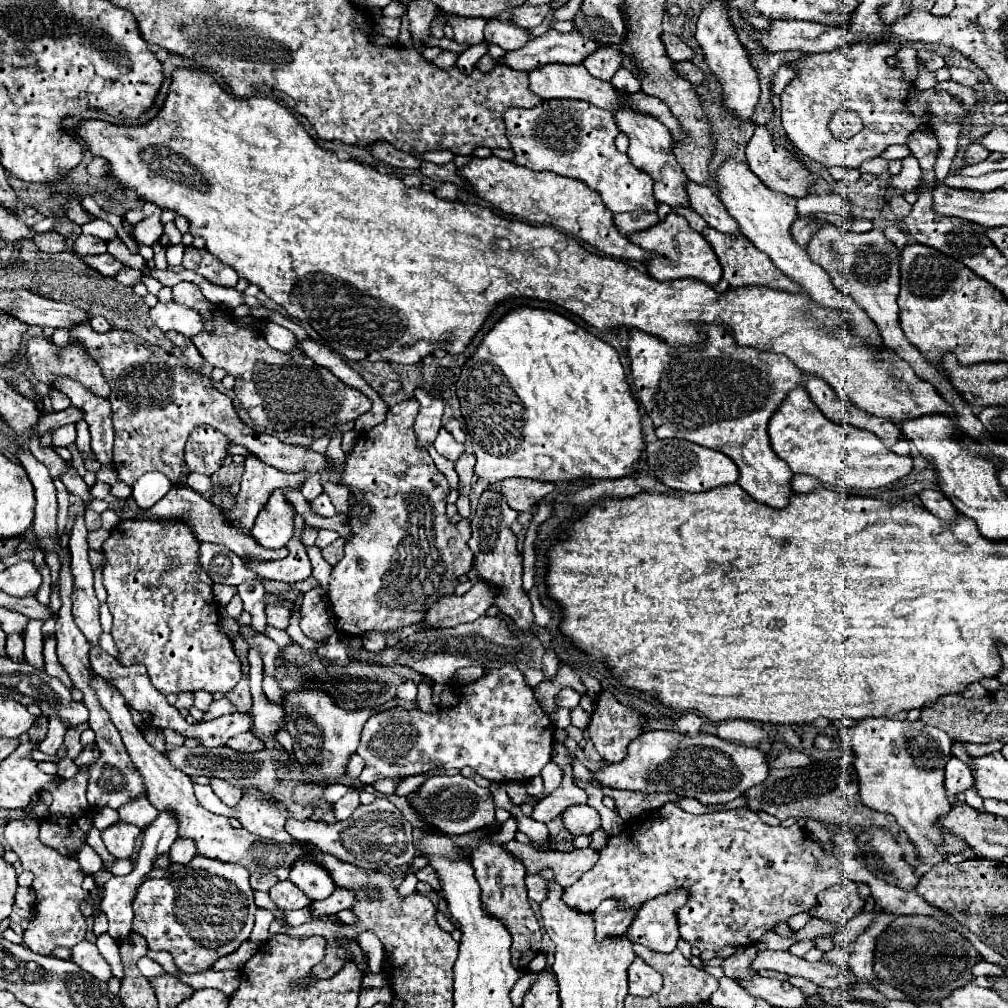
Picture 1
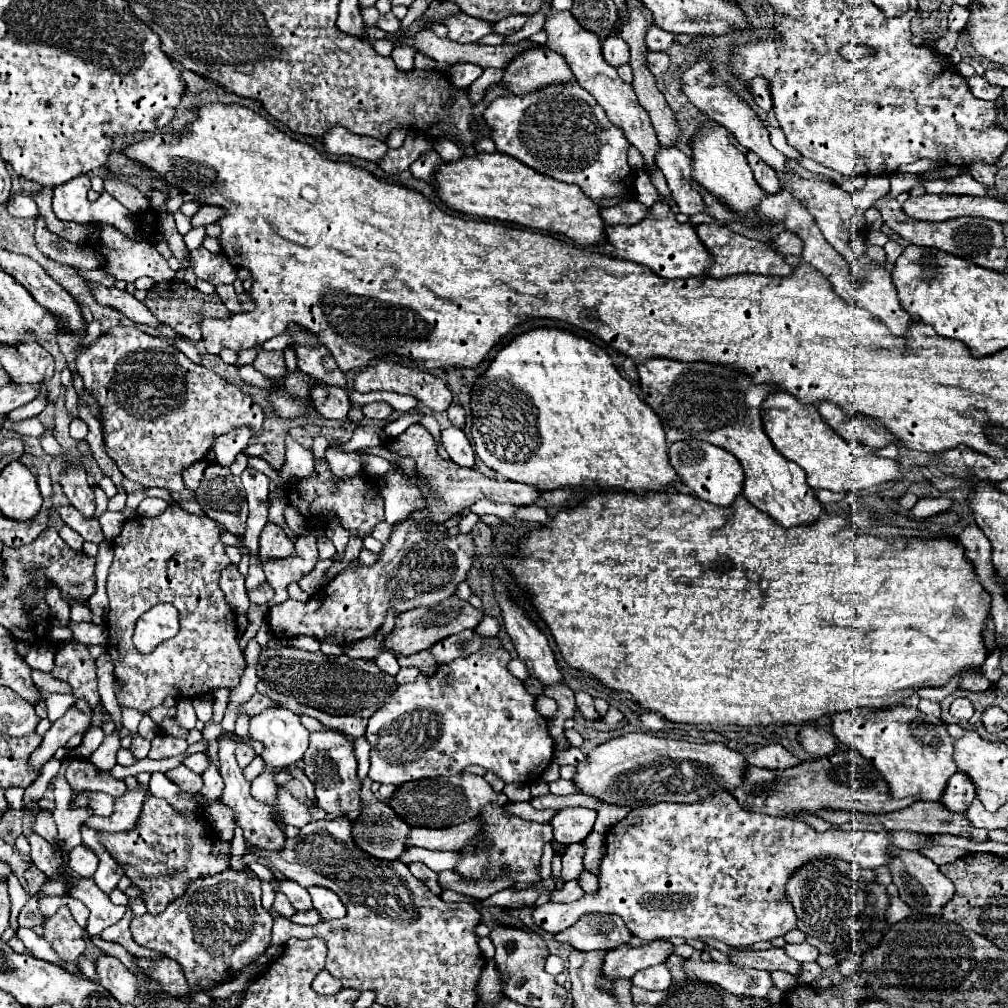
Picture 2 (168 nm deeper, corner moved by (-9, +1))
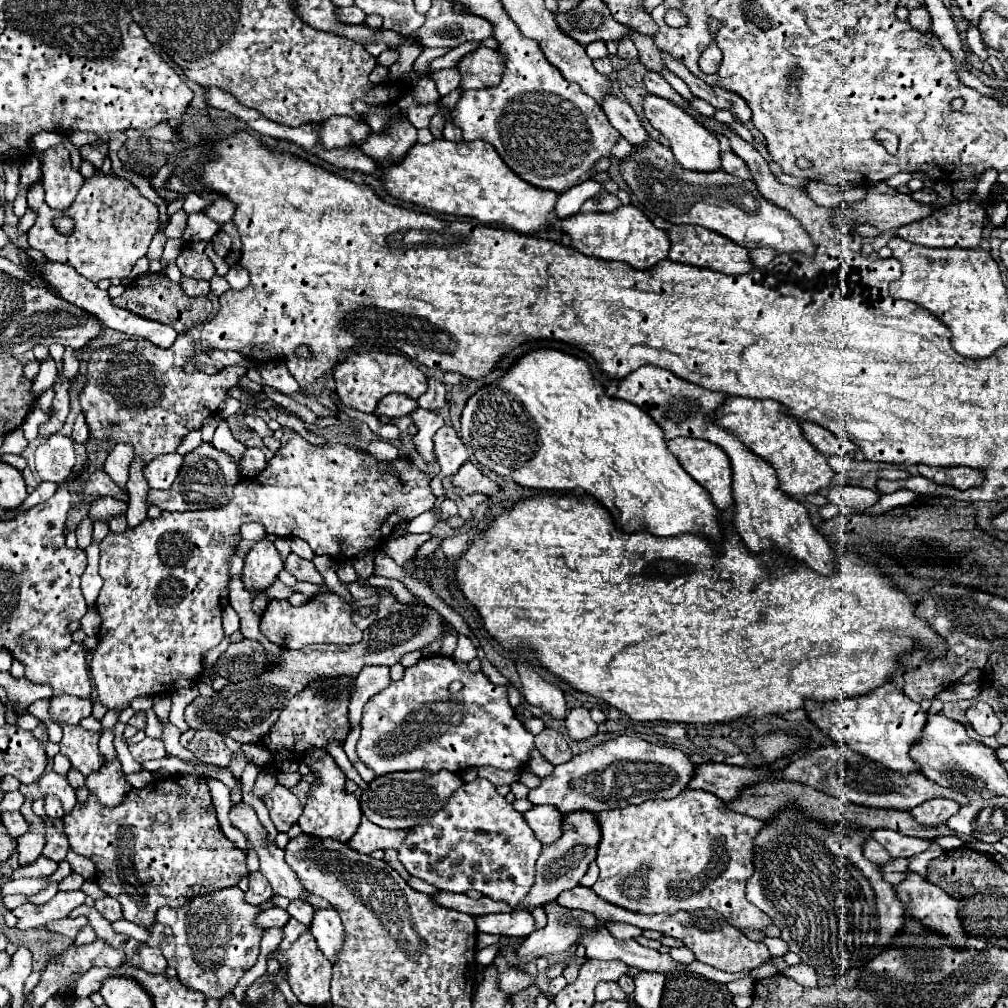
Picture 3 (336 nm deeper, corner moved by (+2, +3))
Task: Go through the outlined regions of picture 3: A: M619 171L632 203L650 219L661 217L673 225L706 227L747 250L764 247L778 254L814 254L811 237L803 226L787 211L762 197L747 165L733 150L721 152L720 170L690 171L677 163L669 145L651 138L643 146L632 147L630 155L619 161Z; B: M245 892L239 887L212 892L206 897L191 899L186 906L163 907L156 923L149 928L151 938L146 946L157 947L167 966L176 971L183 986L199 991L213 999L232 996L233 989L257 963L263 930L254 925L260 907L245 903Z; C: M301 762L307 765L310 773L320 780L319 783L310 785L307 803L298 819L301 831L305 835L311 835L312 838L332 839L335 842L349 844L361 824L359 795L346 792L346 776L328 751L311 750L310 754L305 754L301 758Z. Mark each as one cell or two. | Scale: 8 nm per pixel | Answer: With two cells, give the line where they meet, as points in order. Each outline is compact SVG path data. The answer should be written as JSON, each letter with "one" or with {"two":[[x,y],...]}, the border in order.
{"A":{"two":[[720,170],[722,169],[735,176],[751,180]]},"B":"one","C":"one"}

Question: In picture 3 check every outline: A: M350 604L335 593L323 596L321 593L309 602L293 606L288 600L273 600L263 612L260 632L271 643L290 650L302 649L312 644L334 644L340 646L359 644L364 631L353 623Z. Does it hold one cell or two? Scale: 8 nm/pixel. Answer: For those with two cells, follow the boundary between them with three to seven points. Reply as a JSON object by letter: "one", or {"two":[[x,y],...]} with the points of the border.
{"A":"one"}

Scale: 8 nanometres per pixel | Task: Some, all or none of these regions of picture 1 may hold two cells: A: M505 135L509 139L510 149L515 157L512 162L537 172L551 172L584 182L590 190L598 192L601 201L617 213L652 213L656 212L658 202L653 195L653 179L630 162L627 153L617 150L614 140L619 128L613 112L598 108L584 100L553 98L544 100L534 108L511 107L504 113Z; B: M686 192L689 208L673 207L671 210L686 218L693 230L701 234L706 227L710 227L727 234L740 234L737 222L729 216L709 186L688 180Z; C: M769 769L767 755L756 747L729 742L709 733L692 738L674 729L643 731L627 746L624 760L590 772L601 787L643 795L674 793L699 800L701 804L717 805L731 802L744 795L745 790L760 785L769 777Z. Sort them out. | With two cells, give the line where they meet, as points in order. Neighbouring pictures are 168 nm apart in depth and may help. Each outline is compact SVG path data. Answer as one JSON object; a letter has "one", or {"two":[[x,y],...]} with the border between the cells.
{"A":"one","B":{"two":[[688,208],[690,207],[709,226]]},"C":"one"}

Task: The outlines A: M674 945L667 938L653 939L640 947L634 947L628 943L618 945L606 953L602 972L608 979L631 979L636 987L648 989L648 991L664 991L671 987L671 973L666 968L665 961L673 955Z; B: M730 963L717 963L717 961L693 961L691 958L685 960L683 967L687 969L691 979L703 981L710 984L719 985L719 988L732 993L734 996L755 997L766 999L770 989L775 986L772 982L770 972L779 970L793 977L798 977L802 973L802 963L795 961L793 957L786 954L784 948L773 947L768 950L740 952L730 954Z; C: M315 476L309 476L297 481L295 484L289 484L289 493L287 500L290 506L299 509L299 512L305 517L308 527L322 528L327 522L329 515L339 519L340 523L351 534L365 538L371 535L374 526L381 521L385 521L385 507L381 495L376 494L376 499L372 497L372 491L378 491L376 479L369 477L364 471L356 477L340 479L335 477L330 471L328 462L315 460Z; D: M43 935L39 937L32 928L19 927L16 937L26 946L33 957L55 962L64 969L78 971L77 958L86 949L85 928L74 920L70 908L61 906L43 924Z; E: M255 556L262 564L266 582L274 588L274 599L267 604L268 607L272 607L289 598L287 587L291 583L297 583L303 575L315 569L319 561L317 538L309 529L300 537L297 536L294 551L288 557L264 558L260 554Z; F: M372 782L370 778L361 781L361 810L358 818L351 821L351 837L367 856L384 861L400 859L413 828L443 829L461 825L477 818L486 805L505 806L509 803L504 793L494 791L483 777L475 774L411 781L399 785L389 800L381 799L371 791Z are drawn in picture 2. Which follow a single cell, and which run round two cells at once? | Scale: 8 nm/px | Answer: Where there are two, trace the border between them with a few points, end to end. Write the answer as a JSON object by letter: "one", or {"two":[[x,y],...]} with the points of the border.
{"A":{"two":[[664,963],[659,962],[642,968],[630,978]]},"B":{"two":[[730,962],[739,966],[760,968],[769,972]]},"C":"one","D":{"two":[[41,937],[50,945],[60,959],[75,962]]},"E":"one","F":{"two":[[388,800],[388,804],[395,812],[413,827]]}}

